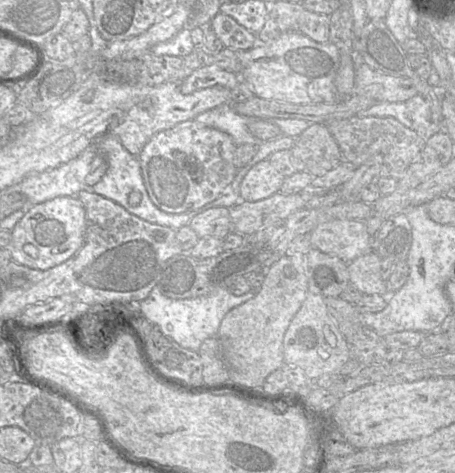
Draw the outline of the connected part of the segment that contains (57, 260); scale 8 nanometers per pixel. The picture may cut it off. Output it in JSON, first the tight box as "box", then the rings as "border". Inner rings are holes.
{"box":[11,197,86,270],"border":[[[57,197],[52,200],[34,205],[15,225],[11,231],[11,260],[21,265],[37,270],[48,270],[62,264],[75,256],[84,244],[86,231],[86,215],[81,202],[77,197]],[[31,244],[36,247],[38,255],[32,258],[24,252],[24,245]]]}

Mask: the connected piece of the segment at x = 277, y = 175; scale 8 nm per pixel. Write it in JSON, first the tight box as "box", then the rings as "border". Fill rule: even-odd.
{"box":[240,159,285,202],"border":[[[269,159],[258,162],[241,183],[240,201],[256,202],[279,193],[285,178]]]}

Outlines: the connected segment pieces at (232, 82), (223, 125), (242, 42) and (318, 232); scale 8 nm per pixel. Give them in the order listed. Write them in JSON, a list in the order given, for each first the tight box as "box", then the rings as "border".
[{"box":[179,65,242,94],"border":[[[203,65],[181,81],[179,86],[183,94],[190,94],[215,85],[232,90],[241,80],[242,78],[234,72],[224,70],[216,65]]]},{"box":[195,103,261,145],"border":[[[226,103],[221,106],[209,109],[201,114],[199,114],[195,120],[198,123],[201,123],[205,126],[215,128],[218,130],[221,130],[225,133],[227,133],[233,140],[234,142],[238,145],[245,144],[245,143],[250,143],[250,144],[255,144],[258,145],[260,144],[261,139],[258,137],[255,137],[248,128],[249,124],[249,119],[261,119],[257,117],[247,117],[244,115],[239,114],[236,112],[232,106],[232,103]]]},{"box":[209,12,258,50],"border":[[[219,12],[209,23],[223,45],[234,50],[249,50],[258,44],[257,35],[234,18]]]},{"box":[309,219,373,263],"border":[[[334,219],[317,226],[309,237],[312,248],[346,263],[373,251],[373,237],[361,220]]]}]

